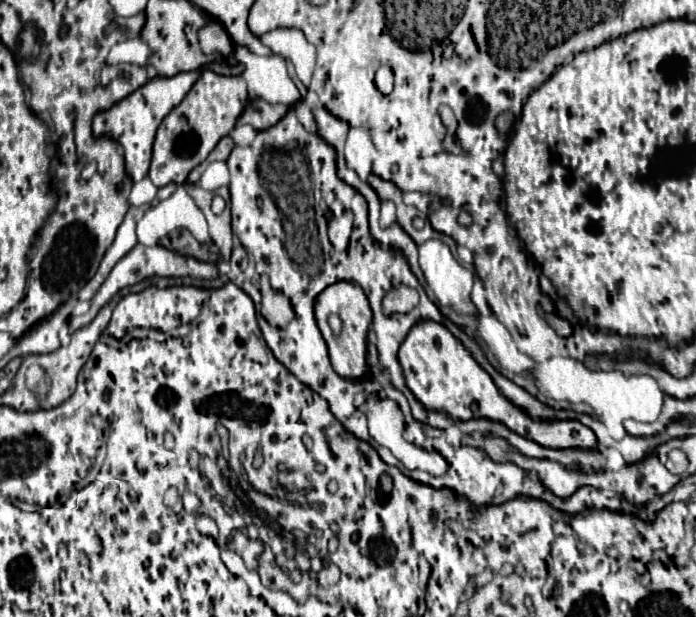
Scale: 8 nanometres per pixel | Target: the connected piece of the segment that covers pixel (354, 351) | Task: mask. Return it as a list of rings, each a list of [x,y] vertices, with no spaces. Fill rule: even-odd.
[[[336,282],[332,286],[328,286],[316,300],[314,306],[314,314],[316,314],[316,322],[320,326],[320,332],[326,340],[328,346],[328,356],[332,362],[332,368],[338,376],[346,378],[346,380],[364,380],[368,378],[368,330],[372,324],[372,310],[370,310],[370,302],[366,298],[366,294],[362,292],[360,286],[352,284],[352,282]],[[336,312],[342,318],[342,334],[334,336],[328,328],[328,314]]]

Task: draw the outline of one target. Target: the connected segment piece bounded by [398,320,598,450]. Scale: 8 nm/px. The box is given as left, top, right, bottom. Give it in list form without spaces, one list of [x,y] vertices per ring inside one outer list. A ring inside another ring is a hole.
[[[432,320],[418,322],[406,340],[400,346],[398,352],[400,366],[406,376],[406,384],[416,396],[416,400],[426,410],[440,410],[456,420],[472,420],[472,418],[492,418],[494,422],[504,422],[510,430],[516,430],[516,434],[538,442],[540,446],[548,446],[554,450],[564,448],[584,448],[594,450],[598,448],[598,440],[590,428],[580,424],[578,420],[564,420],[564,422],[542,422],[532,420],[528,414],[520,408],[516,408],[512,402],[508,402],[494,386],[488,372],[484,372],[478,362],[472,358],[472,354],[462,346],[458,338],[452,336],[452,332]]]

